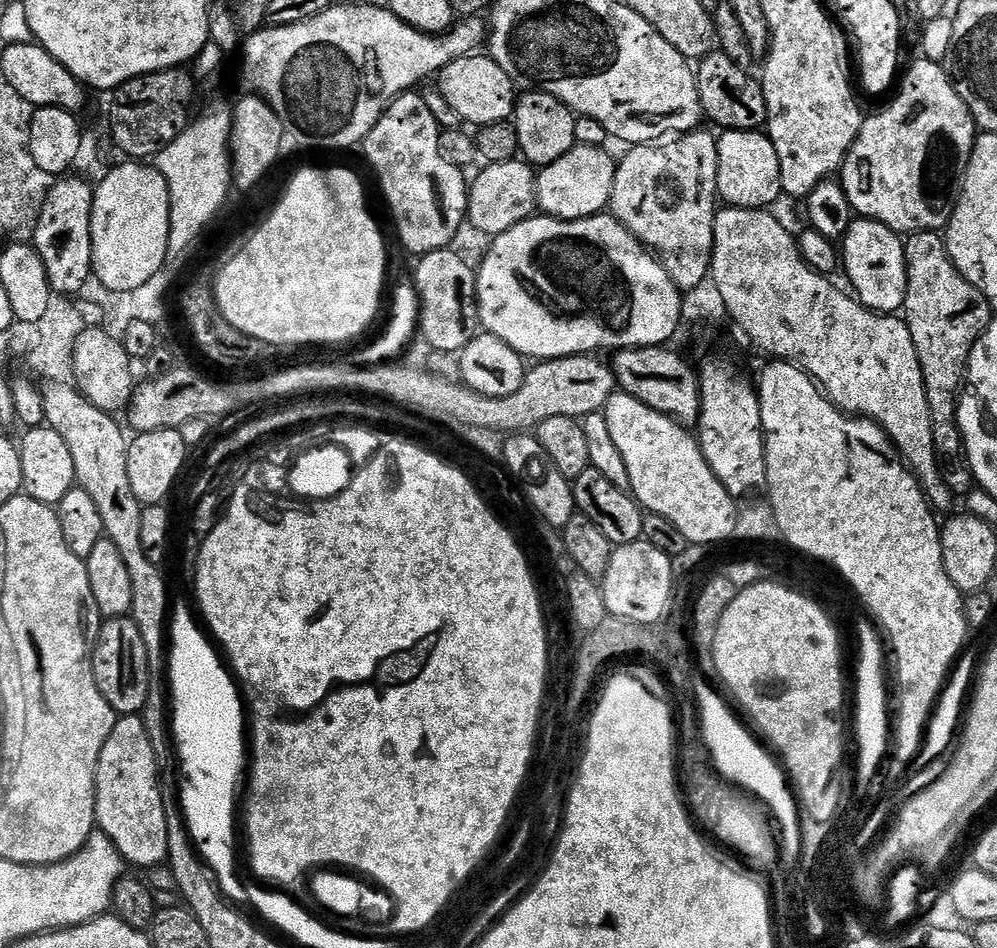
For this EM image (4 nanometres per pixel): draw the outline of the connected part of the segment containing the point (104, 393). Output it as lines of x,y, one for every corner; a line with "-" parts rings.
103,327
84,328
80,331
72,351
72,375
75,387
94,407
109,414
116,414
119,413
119,408
124,407
125,409
129,405
134,391
134,383
132,384
132,365
134,365
134,360
131,356
128,356
121,341
115,335
112,337
110,333
104,331

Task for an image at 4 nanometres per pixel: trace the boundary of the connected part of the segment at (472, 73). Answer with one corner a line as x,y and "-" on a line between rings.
473,54
450,62
439,73
440,96
452,112
457,112
468,124
485,126
503,124
513,119
518,99
513,77
492,61
491,55

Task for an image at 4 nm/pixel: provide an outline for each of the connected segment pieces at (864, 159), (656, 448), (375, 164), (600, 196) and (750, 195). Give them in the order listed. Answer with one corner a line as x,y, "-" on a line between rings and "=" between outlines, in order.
917,58
899,81
900,93
881,112
861,123
860,132
840,165
838,183
853,213
866,220
877,220
897,234
940,232
947,228
958,177
978,135
978,125
966,102
962,102
953,77
940,68
943,67
935,60
=
615,391
604,403
602,413
610,438
626,462
630,492
641,509
660,515
685,535
689,544
720,544
733,535
738,511
737,501
715,476
700,453
697,437
671,416
663,416
638,398
=
409,90
396,97
387,108
384,109
382,115
380,115
379,122
372,127
370,134
362,142
362,149
364,148
364,156
368,159
368,164
374,171
380,175
380,188
384,191
384,196
388,199
388,204
392,207
392,216
396,219
396,228
400,231
400,240
409,248
410,251
416,252
415,254
423,254
426,252
439,252
447,249
448,244
456,236
456,231
460,227
465,227
466,213
468,211
468,189
470,187
469,181
464,181
465,173
461,169
455,168
450,162
446,162
446,158
442,158
442,150
438,150
438,138
442,131
442,124
436,121
436,116
432,113
432,108
419,96
419,91
=
577,143
553,164
545,164
536,176
536,202
539,211
556,220
581,220
601,215
609,207
616,177
615,159
604,153
603,147
=
721,131
716,141
718,174
716,191
725,205
764,210
782,195
780,163
774,142
763,131

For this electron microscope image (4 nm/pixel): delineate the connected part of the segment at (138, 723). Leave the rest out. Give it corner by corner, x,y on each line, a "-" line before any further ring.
121,715
110,738
102,746
96,763
96,828
110,838
129,865
151,870
168,859
168,808
160,793
160,777
156,770
156,755
143,715

